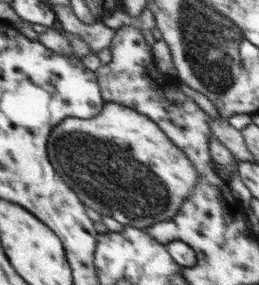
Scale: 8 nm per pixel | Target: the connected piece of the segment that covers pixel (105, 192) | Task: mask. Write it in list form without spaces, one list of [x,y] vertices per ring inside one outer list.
[[[106,102],[101,113],[90,119],[67,117],[55,126],[49,138],[48,154],[50,155],[51,166],[59,172],[59,176],[63,182],[69,184],[69,188],[77,194],[79,201],[85,206],[89,206],[97,211],[103,217],[110,217],[117,220],[123,226],[133,226],[137,229],[145,230],[149,226],[156,225],[159,222],[165,222],[173,219],[184,208],[185,200],[188,200],[196,190],[196,186],[200,182],[199,171],[196,170],[194,163],[188,158],[187,154],[171,141],[167,134],[164,133],[162,127],[148,115],[141,114],[140,111],[133,110],[121,103]]]

